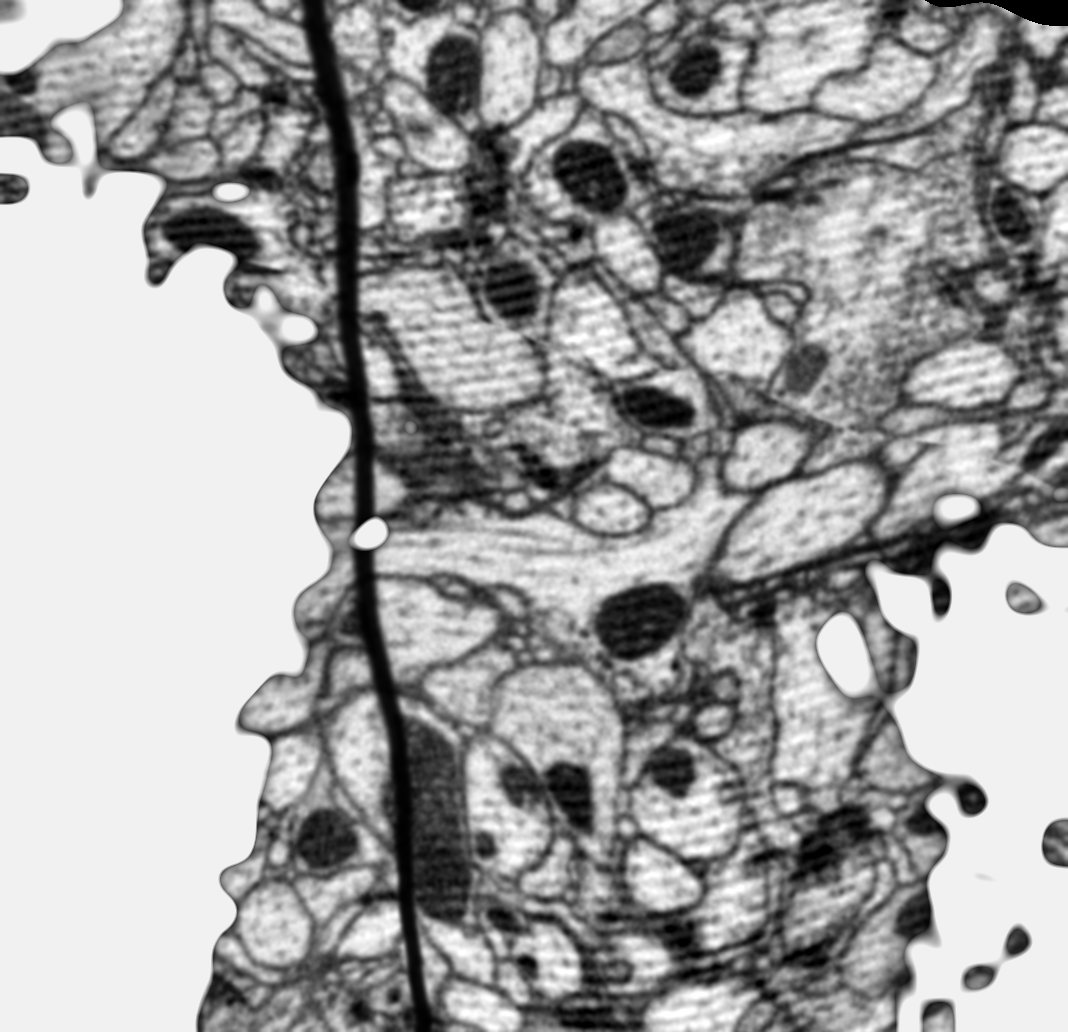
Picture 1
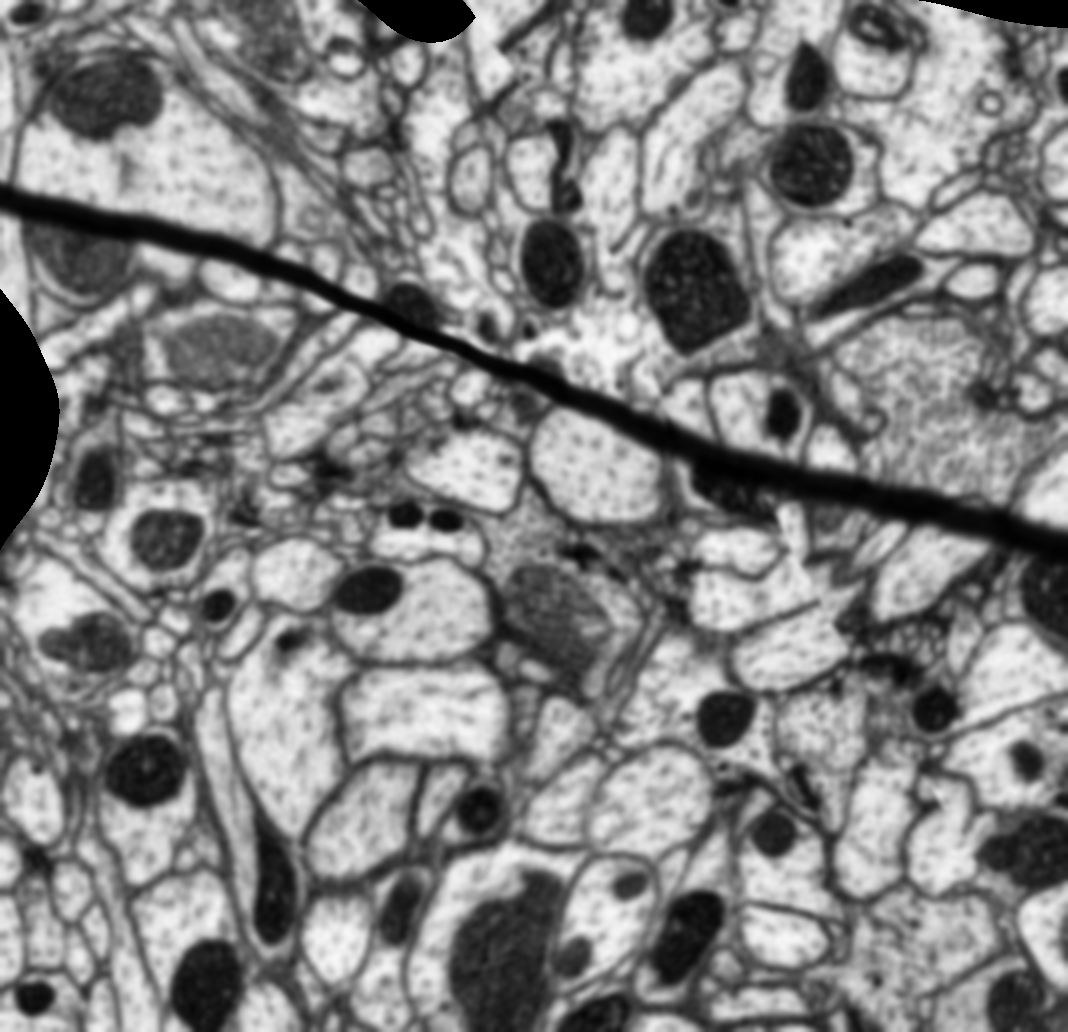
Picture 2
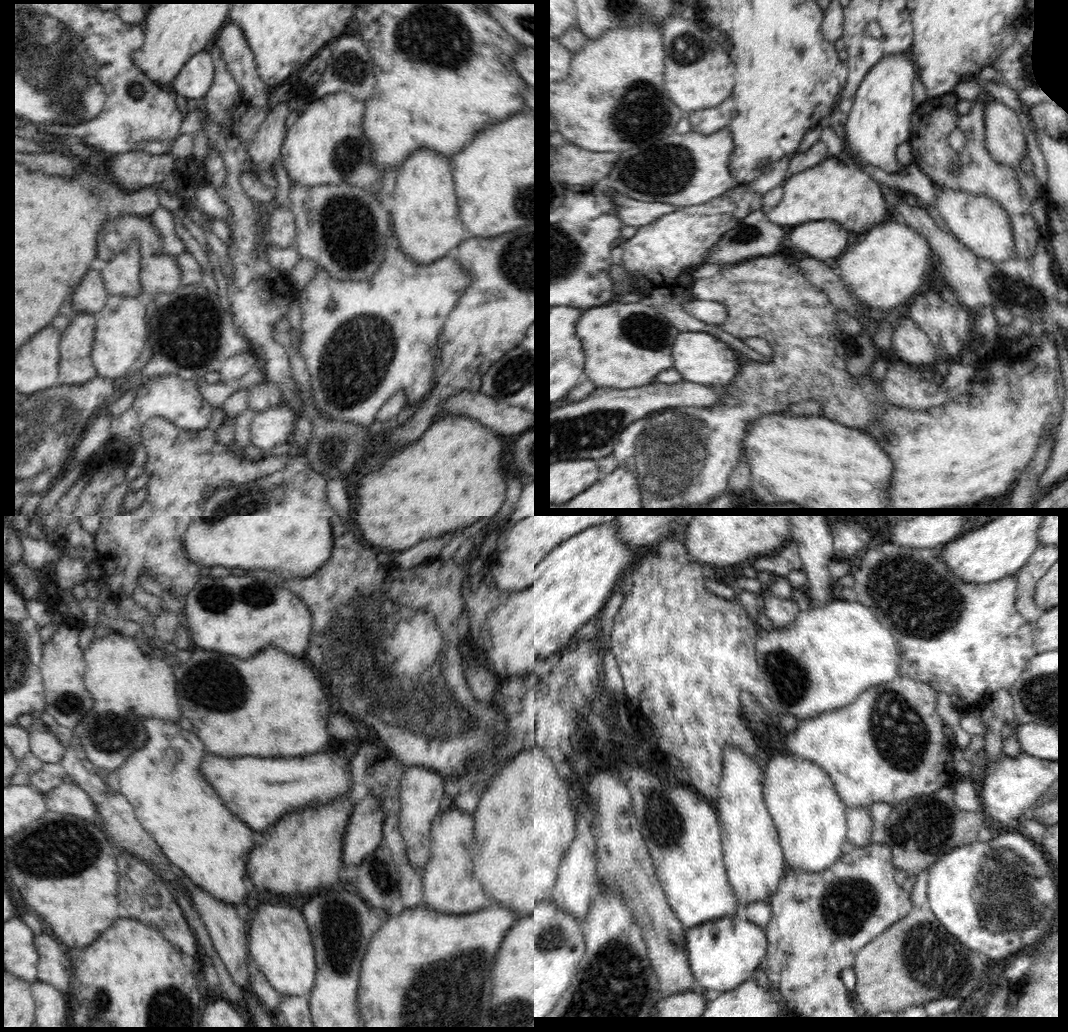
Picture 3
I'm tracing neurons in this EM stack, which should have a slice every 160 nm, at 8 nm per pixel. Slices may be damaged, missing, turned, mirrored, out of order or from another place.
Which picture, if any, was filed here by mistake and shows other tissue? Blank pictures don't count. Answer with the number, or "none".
none

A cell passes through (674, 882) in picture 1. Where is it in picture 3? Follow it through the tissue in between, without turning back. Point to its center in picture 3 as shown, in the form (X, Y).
(726, 955)

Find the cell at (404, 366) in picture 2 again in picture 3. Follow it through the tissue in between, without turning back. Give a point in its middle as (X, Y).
(143, 534)

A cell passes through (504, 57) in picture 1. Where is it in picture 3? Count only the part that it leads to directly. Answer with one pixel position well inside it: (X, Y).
(426, 215)

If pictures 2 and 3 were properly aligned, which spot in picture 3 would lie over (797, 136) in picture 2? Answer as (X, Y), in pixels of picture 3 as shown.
(636, 151)

